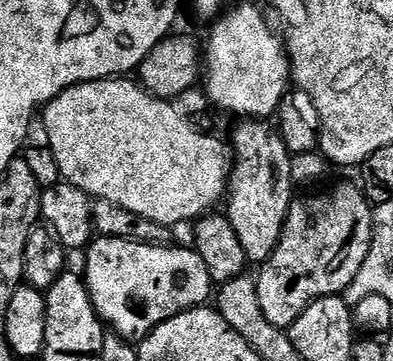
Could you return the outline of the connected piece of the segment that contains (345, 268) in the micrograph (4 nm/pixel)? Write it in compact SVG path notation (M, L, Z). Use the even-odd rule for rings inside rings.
M356 183L336 185L329 193L297 196L293 200L278 247L274 247L267 261L259 266L256 277L262 315L266 315L274 327L287 331L310 303L343 294L350 283L354 283L354 275L362 271L362 263L366 263L366 255L370 255L373 212L373 206Z

